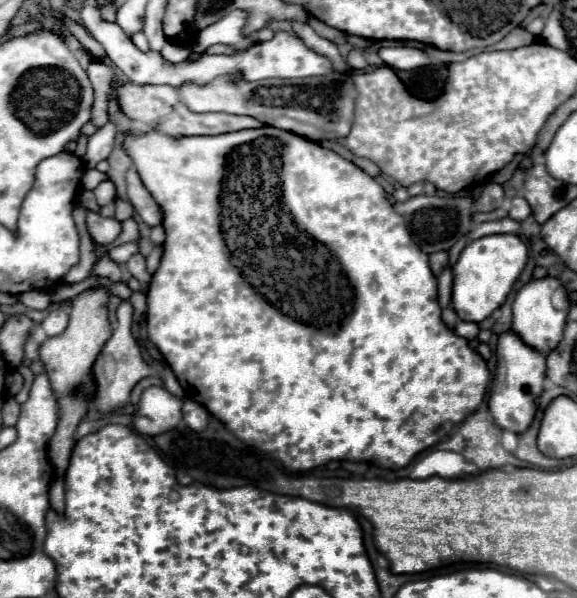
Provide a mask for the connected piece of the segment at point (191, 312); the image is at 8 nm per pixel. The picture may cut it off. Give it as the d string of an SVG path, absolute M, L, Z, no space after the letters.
M271 126L237 130L219 136L169 138L161 132L145 132L139 136L129 134L125 138L125 148L135 162L145 188L163 210L163 228L167 234L161 264L153 274L147 290L149 340L159 348L159 352L171 366L187 398L203 404L239 440L271 454L295 472L311 470L331 460L361 460L379 464L389 470L399 470L407 466L419 452L429 450L431 442L439 438L439 430L443 430L443 426L451 426L451 430L455 430L469 414L473 414L481 406L489 382L485 360L481 360L481 356L471 350L465 338L459 338L449 328L445 328L441 320L441 308L437 304L437 278L429 268L427 256L419 250L419 246L415 246L403 218L389 204L381 184L377 184L353 162L341 158L329 148L323 148L317 142Z

